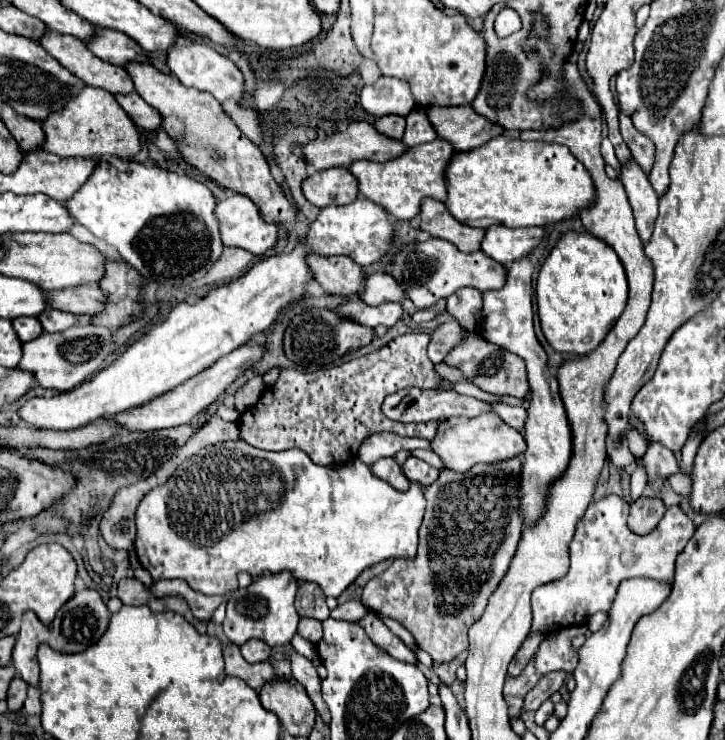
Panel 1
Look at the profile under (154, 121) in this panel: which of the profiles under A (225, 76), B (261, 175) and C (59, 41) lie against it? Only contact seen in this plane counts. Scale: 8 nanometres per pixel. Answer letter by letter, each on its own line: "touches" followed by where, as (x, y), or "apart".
A: apart
B: touches (151, 106)
C: touches (124, 93)

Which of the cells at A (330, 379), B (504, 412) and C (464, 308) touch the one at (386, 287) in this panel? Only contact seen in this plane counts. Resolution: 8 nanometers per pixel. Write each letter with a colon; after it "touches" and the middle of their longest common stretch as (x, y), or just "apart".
A: apart
B: apart
C: apart

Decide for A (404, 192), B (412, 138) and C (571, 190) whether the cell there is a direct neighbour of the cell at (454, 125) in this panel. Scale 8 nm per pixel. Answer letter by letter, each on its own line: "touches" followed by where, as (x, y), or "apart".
A: touches (448, 142)
B: touches (431, 123)
C: touches (480, 145)

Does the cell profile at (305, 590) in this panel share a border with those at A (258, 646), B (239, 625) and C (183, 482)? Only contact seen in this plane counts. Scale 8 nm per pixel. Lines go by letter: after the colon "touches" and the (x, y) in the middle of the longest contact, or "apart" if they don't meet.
A: apart
B: touches (294, 601)
C: touches (317, 583)

